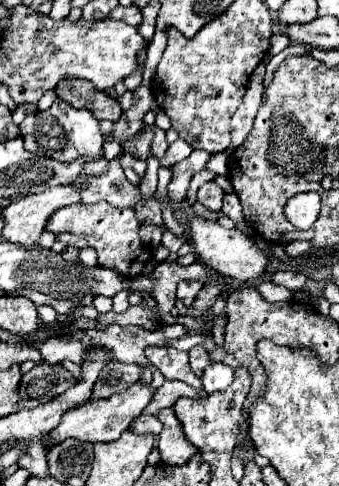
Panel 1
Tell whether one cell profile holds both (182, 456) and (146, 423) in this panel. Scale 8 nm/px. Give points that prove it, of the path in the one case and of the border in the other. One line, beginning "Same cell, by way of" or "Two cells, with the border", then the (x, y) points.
Two cells, with the border (156, 438), (160, 435), (160, 432), (163, 428), (163, 424), (157, 419), (157, 416)

